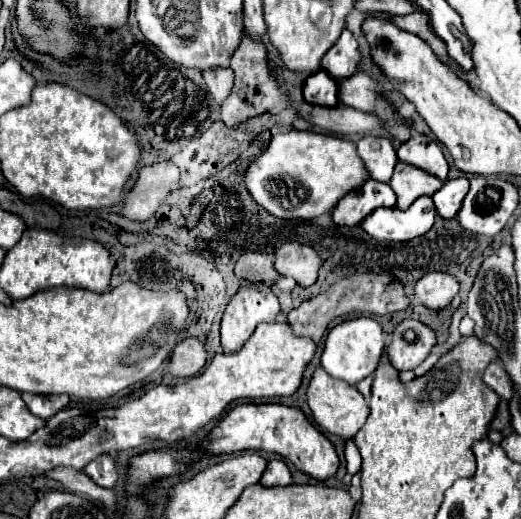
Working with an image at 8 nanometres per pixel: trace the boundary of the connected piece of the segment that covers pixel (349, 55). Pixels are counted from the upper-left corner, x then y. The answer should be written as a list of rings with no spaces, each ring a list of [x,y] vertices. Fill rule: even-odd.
[[[343,29],[337,43],[323,55],[321,67],[331,77],[341,81],[355,75],[359,71],[359,63],[361,63],[361,53],[357,47],[357,39],[347,29]]]

